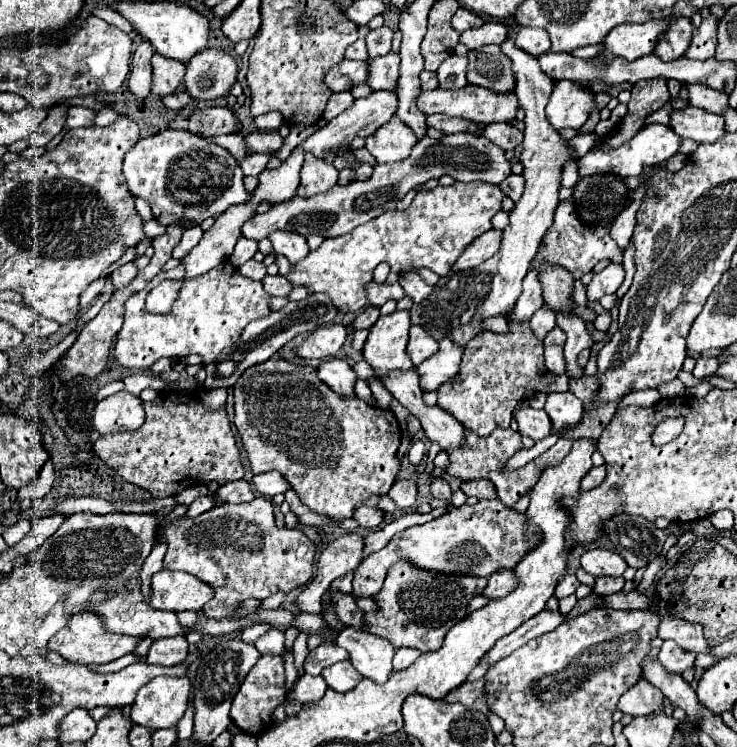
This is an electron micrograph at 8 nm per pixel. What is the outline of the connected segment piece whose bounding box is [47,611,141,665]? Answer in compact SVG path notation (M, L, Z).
M81 611L81 613L75 613L71 617L71 621L55 637L49 639L47 649L57 651L67 661L81 661L83 665L101 665L101 663L115 661L115 659L119 659L119 657L123 657L127 653L133 653L133 649L137 647L139 641L141 639L137 639L137 637L105 633L105 629L103 629L97 615L93 615L89 611Z

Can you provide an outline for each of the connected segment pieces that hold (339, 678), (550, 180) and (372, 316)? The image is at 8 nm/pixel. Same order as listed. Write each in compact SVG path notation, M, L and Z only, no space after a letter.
M339 661L331 667L327 667L321 673L321 677L335 691L349 691L361 681L361 673L357 673L357 669L353 669L353 665L349 661Z
M509 27L509 39L501 45L503 53L513 61L513 71L517 77L517 99L525 109L525 139L523 149L519 155L519 163L523 165L523 179L525 191L515 207L509 211L509 225L503 229L501 249L481 263L479 267L467 269L459 273L449 273L437 281L437 285L427 285L417 273L405 273L399 277L401 287L413 299L411 307L411 323L421 325L433 337L443 339L449 335L461 347L467 345L481 331L481 321L493 315L505 315L521 295L521 281L529 269L531 259L535 257L543 235L547 233L549 225L553 225L553 213L559 203L559 187L561 187L561 171L563 165L571 159L571 145L553 129L545 117L545 105L553 91L553 81L541 73L539 61L529 53L517 49L515 43L517 27Z
M367 307L355 317L351 327L353 329L369 329L377 321L377 317L379 317L379 307Z

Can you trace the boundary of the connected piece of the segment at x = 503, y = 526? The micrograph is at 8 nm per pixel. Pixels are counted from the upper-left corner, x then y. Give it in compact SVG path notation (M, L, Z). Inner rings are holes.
M481 499L477 505L451 507L439 519L397 533L381 551L369 555L355 571L353 595L373 597L385 581L387 569L399 559L431 571L489 577L499 569L515 569L521 553L525 553L533 541L537 541L537 537L533 537L533 529L525 525L525 513L505 507L499 499Z

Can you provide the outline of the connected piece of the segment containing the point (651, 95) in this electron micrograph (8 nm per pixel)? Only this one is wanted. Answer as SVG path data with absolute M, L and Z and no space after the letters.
M663 79L637 81L631 89L631 101L629 101L629 111L627 111L625 119L619 123L619 127L611 135L611 139L601 141L599 147L609 149L609 147L617 147L617 145L629 141L643 127L643 119L649 113L661 109L667 101L669 101L667 81L663 81Z

